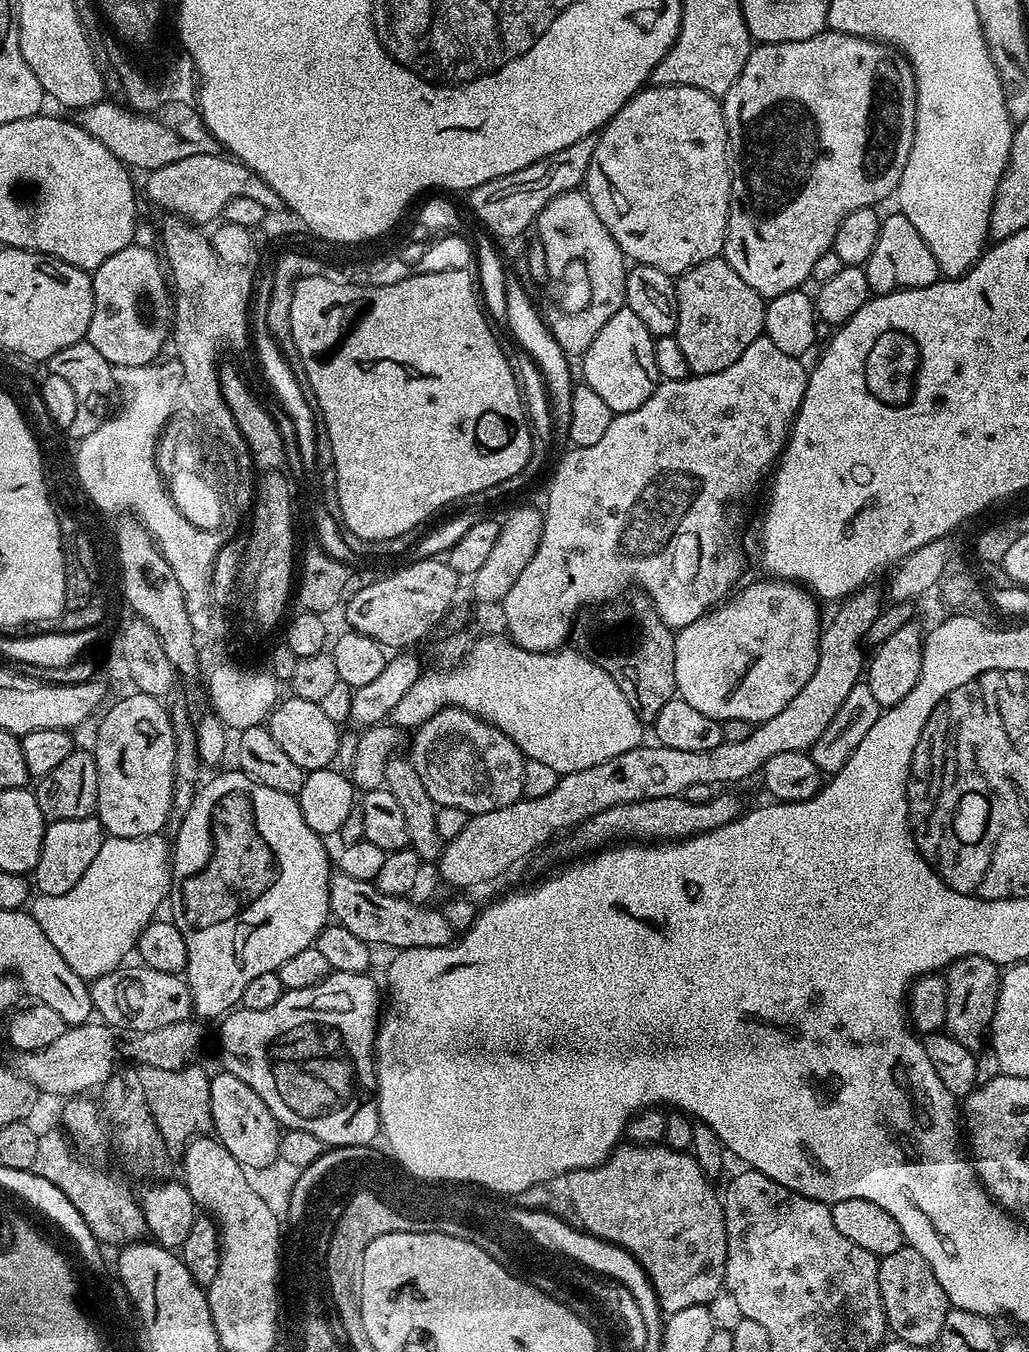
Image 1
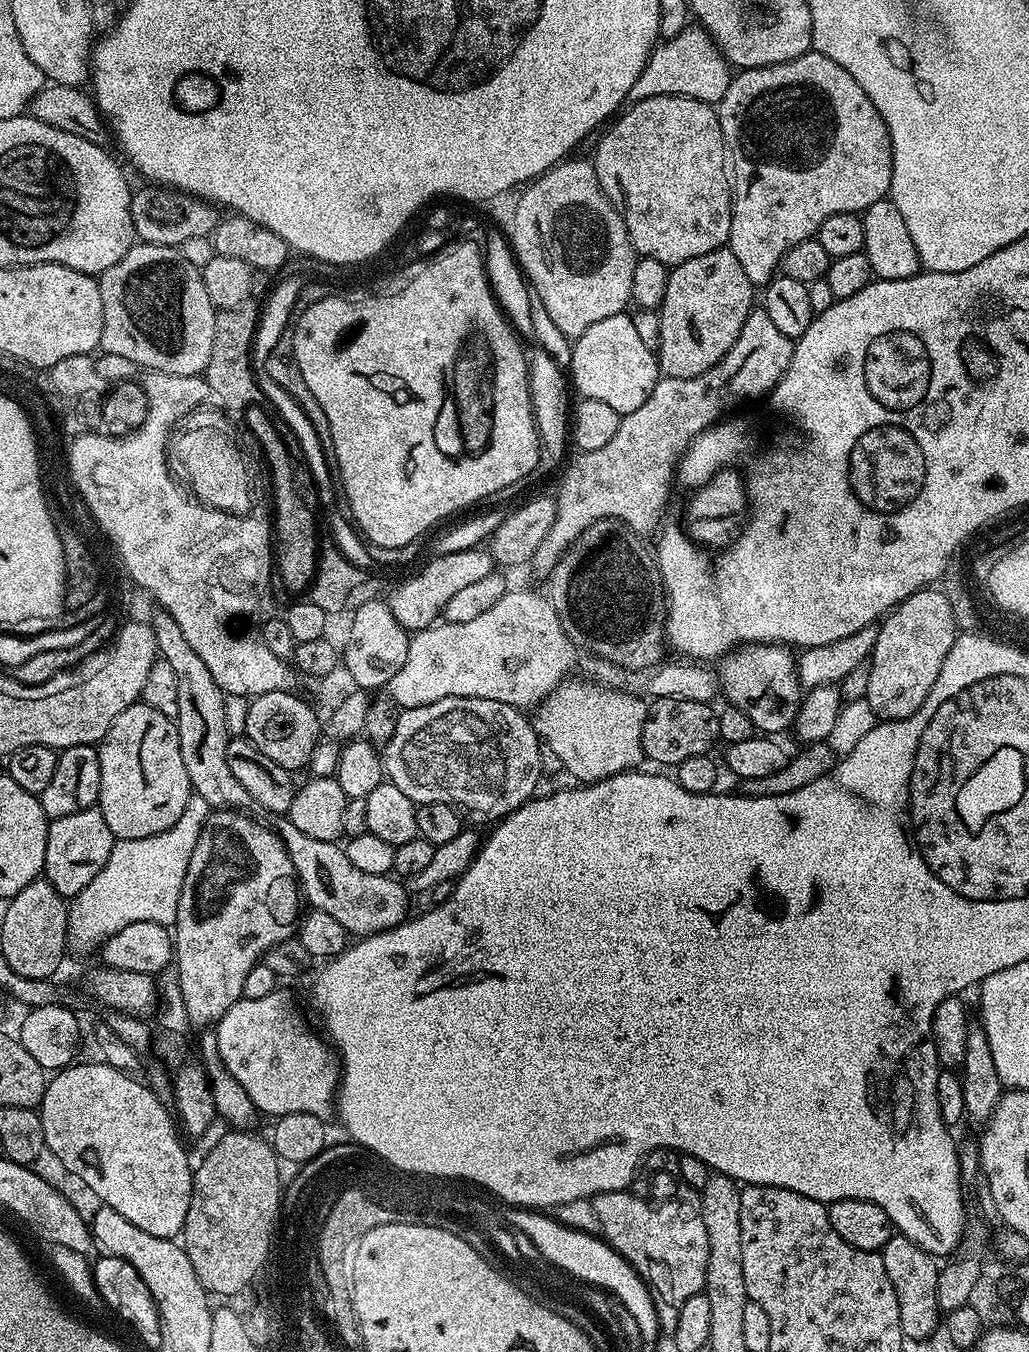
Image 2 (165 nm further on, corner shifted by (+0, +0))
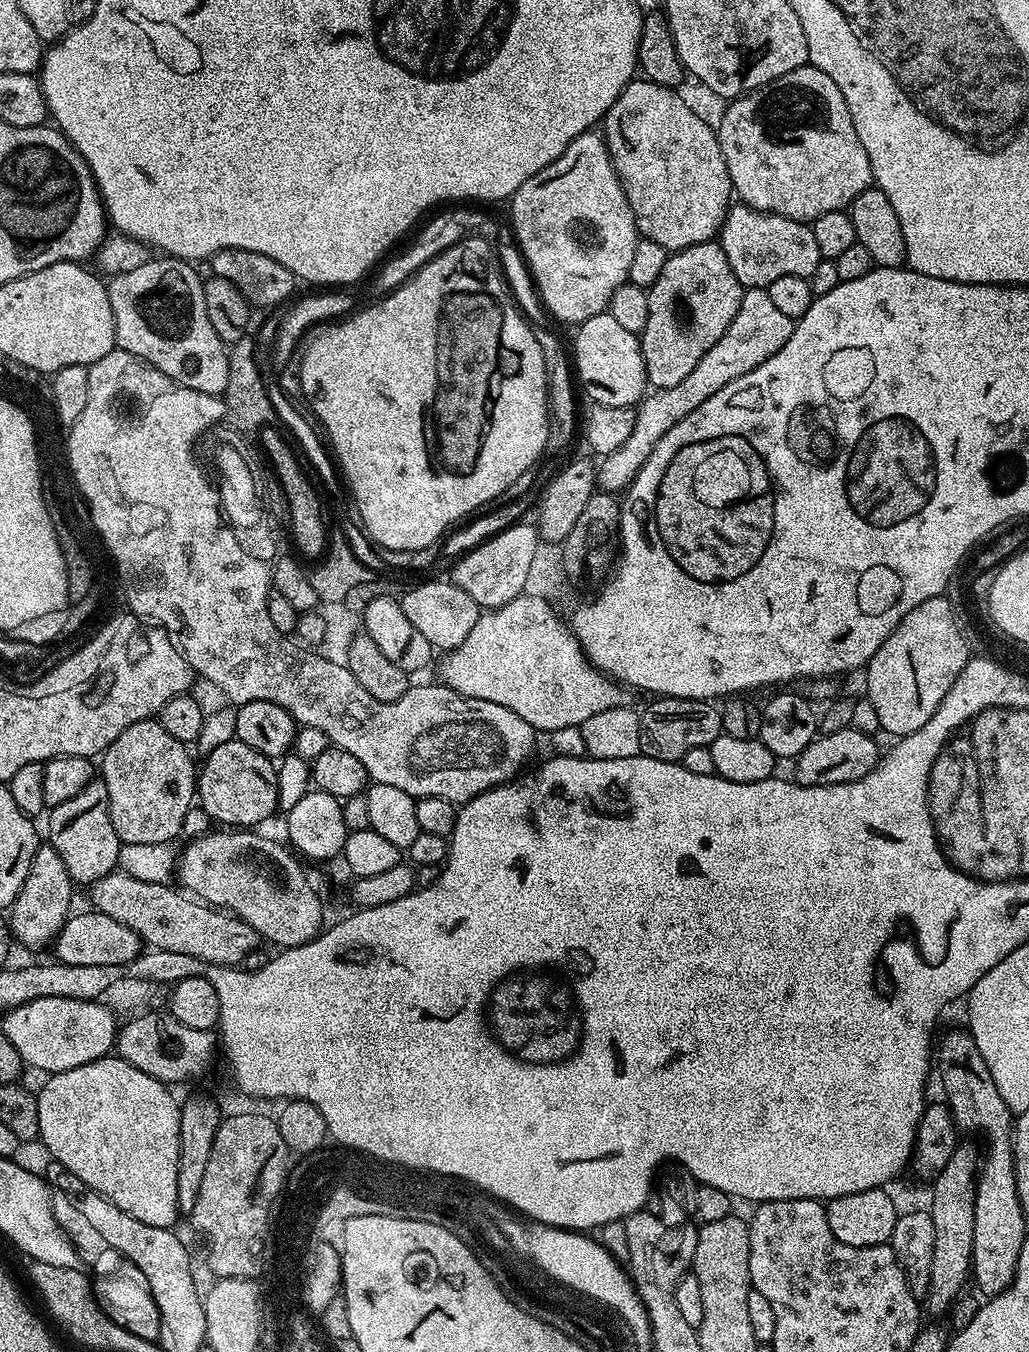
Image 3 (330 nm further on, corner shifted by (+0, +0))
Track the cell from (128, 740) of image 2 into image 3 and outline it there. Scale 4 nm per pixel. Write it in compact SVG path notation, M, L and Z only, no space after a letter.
M156 718L134 722L114 738L114 742L102 754L98 768L104 771L102 779L108 795L110 822L114 822L114 830L121 845L167 844L184 832L184 819L189 808L193 807L196 796L198 768L195 763L192 765L192 758L193 753L186 745L178 742L178 738L171 734L166 734Z

